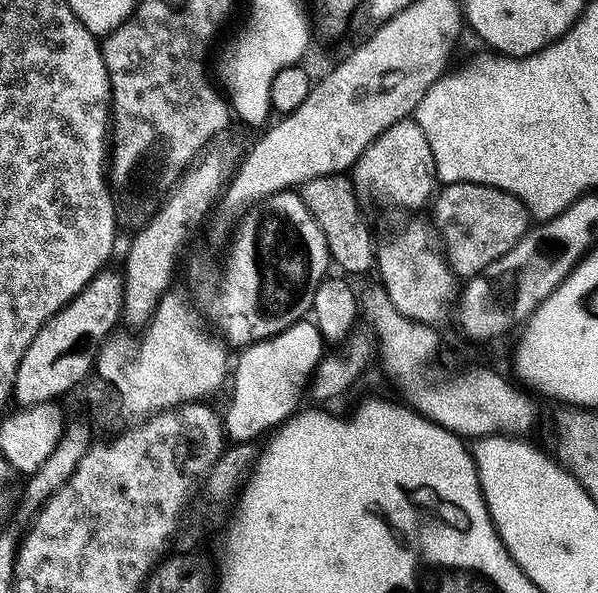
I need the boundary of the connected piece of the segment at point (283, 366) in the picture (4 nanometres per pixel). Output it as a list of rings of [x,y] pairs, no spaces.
[[[303,321],[294,323],[288,329],[281,331],[264,342],[254,343],[239,352],[236,367],[232,369],[232,399],[228,411],[223,414],[223,423],[226,426],[226,436],[233,443],[249,443],[260,439],[264,431],[271,432],[281,426],[291,415],[295,414],[301,406],[302,395],[305,396],[309,382],[313,378],[315,369],[321,363],[326,343],[321,335],[319,324]]]

